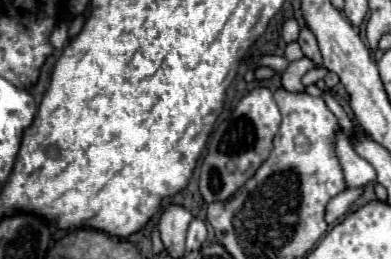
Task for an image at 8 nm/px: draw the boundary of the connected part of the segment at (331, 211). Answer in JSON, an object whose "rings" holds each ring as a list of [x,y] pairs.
{"rings":[[[348,188],[342,192],[342,194],[338,194],[336,198],[332,198],[330,202],[328,202],[328,206],[326,206],[326,222],[328,225],[331,225],[332,222],[336,222],[336,220],[340,220],[348,210],[350,210],[350,206],[358,200],[359,196],[364,192],[363,188]]]}

